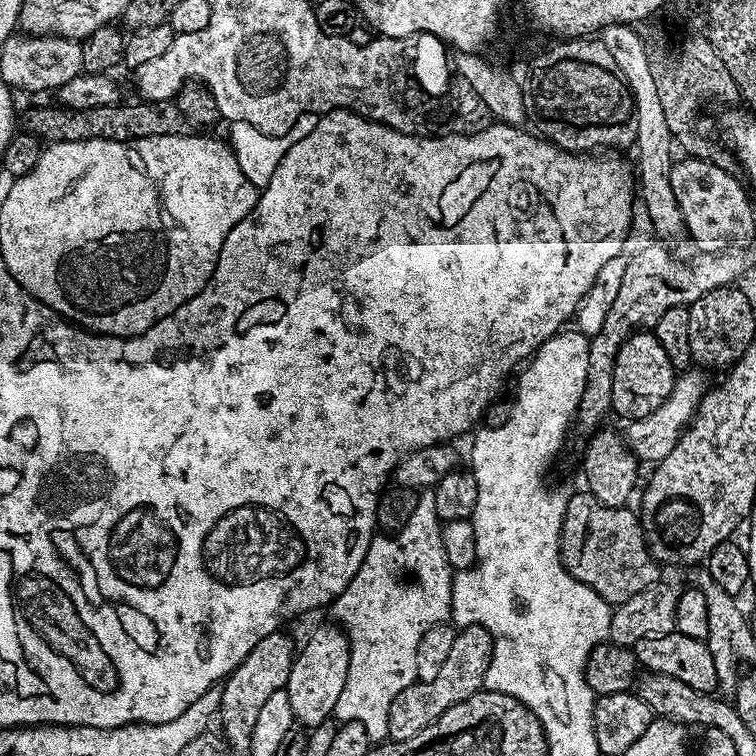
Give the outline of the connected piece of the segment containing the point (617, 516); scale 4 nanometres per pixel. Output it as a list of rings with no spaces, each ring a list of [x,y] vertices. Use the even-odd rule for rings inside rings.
[[[586,490],[569,495],[567,501],[560,557],[573,578],[590,586],[610,606],[622,604],[662,580],[661,565],[652,557],[639,515],[631,507],[602,506]]]

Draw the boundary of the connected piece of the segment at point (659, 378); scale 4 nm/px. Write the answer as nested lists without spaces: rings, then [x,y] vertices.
[[[655,331],[633,332],[632,337],[618,350],[618,358],[614,362],[612,412],[624,416],[625,421],[646,418],[646,414],[654,414],[654,410],[658,410],[658,406],[666,402],[677,375],[677,369],[673,368],[670,358],[666,358],[666,350],[662,350],[662,342],[658,342]]]

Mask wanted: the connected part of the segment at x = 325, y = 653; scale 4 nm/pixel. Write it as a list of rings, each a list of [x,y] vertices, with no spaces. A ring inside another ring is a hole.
[[[331,627],[314,629],[304,648],[302,644],[292,661],[286,689],[290,698],[290,710],[293,721],[308,730],[329,723],[338,706],[338,698],[342,698],[342,686],[346,686],[346,674],[350,666],[348,636],[343,628]]]

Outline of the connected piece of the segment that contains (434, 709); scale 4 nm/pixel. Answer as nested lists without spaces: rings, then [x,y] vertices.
[[[475,624],[469,628],[461,628],[454,638],[454,647],[450,649],[450,654],[446,657],[446,662],[442,666],[442,671],[434,678],[434,682],[414,683],[406,686],[394,702],[390,702],[390,714],[386,717],[386,729],[392,740],[405,740],[414,738],[426,726],[433,724],[450,706],[470,698],[475,692],[484,688],[486,670],[492,661],[492,635],[490,630]]]

